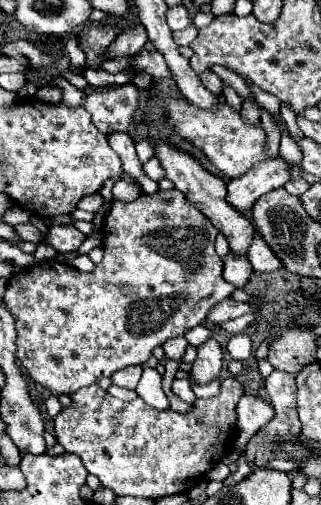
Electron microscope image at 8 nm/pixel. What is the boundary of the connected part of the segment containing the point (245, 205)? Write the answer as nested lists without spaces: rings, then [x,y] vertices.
[[[276,156],[276,158],[266,158],[252,166],[244,176],[232,180],[228,184],[228,196],[226,200],[240,212],[246,212],[252,208],[252,204],[266,192],[282,188],[290,180],[292,166]]]

